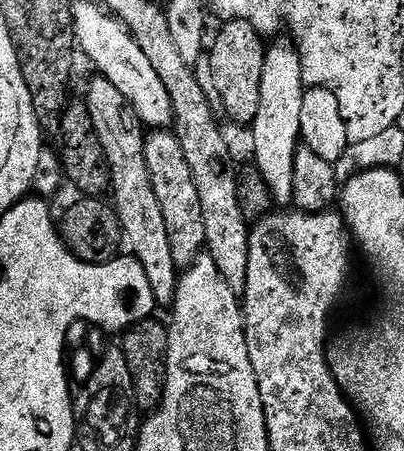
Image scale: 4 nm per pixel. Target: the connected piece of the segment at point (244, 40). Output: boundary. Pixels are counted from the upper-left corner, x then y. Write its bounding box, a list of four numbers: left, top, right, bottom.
[207,20,266,126]

